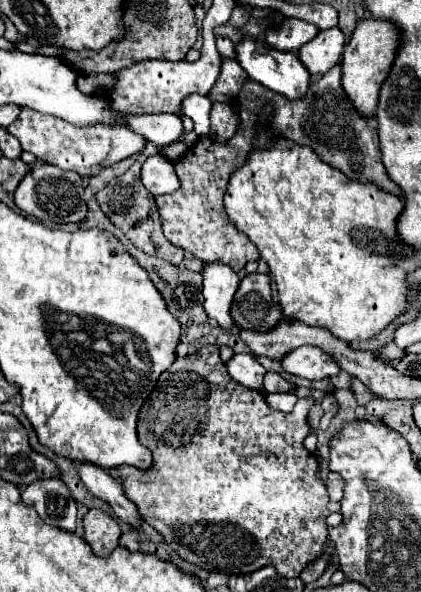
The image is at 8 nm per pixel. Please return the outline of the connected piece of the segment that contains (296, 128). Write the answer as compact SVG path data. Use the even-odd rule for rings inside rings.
M336 64L336 68L332 68L324 76L312 74L308 92L300 100L288 100L254 80L246 80L238 94L240 128L234 134L234 138L226 144L218 144L210 136L202 136L192 148L188 148L188 152L180 160L174 162L174 170L180 178L180 190L164 196L154 196L164 236L174 246L192 252L196 258L206 262L224 262L234 272L244 270L244 266L250 260L258 260L258 250L248 240L248 236L244 236L244 232L240 234L232 220L228 220L222 200L232 172L236 172L248 160L248 154L252 150L272 148L272 142L276 138L296 140L296 144L316 150L322 162L344 172L348 178L356 182L372 182L384 192L402 196L400 186L388 178L380 158L376 116L366 118L360 116L360 112L356 112L354 104L348 102L340 78L340 64ZM266 104L272 104L272 112L268 120L260 126L258 118Z

